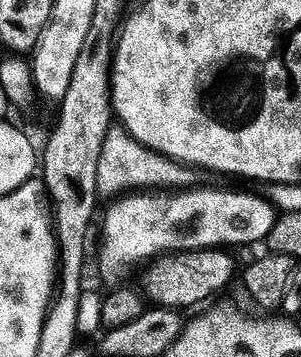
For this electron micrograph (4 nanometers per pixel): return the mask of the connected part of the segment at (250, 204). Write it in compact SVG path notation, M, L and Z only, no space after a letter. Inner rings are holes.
M194 186L170 194L165 190L137 190L114 199L101 224L101 253L97 268L109 286L121 286L137 267L159 256L201 252L205 248L234 250L244 244L264 245L279 213L264 195L232 192L229 188Z

